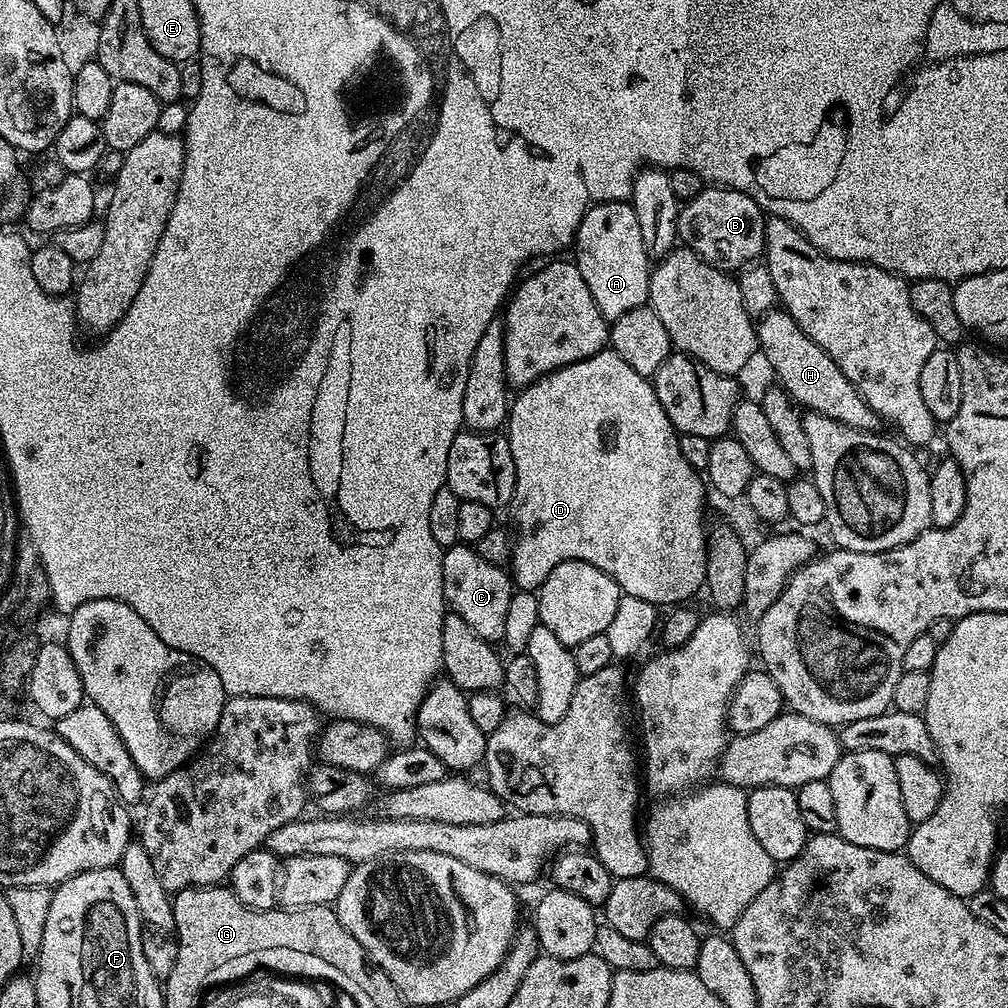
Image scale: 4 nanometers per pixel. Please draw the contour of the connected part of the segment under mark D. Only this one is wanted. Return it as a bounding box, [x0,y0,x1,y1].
[506,350,707,606]

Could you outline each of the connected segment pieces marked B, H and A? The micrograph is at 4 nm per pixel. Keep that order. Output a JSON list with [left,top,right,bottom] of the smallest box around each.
[[676,186,766,274],[756,310,881,432],[575,200,650,320]]

